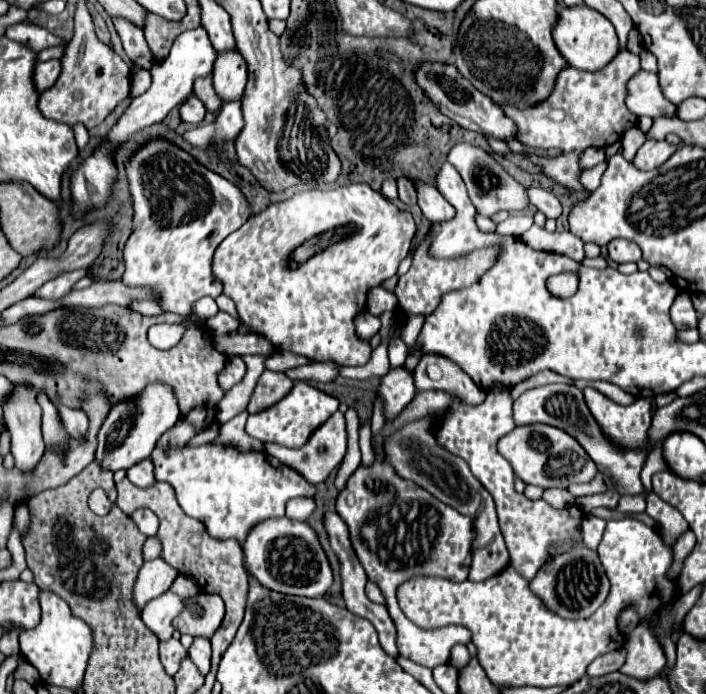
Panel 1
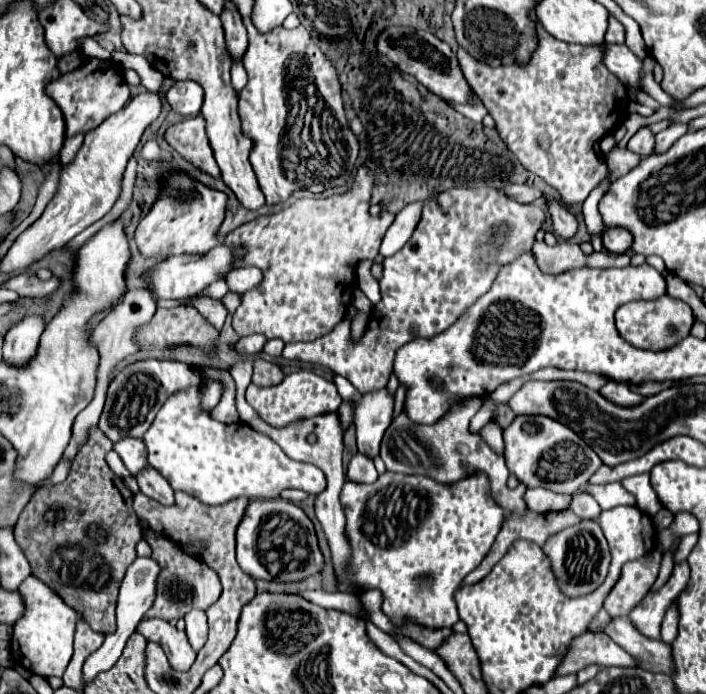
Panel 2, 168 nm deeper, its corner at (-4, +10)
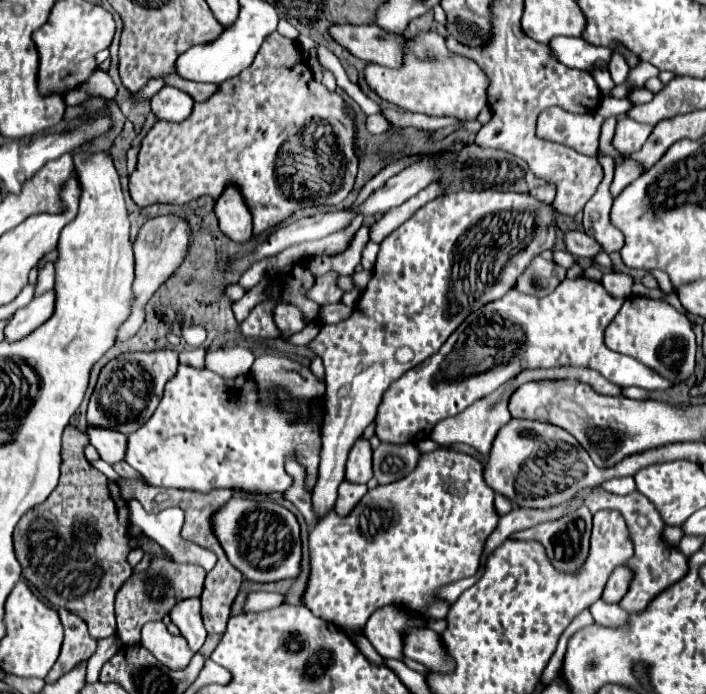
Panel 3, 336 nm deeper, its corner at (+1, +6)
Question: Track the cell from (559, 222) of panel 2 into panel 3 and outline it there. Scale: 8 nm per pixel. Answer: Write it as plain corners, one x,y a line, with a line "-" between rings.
566,232
564,242
566,242
568,252
574,254
574,256
594,258
594,256
598,256
602,252
602,246
594,238
586,236
584,232

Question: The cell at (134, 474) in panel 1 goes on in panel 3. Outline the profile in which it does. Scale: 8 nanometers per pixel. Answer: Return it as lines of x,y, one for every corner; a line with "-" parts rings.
88,426
86,434
88,434
90,444
98,450
104,462
116,464
124,460
124,444
126,444
124,434
110,428
100,428
100,426

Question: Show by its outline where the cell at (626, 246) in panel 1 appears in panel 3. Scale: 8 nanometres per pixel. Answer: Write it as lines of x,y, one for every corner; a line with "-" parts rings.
598,150
596,154
600,166
604,168
604,180
600,182
594,196
584,206
584,230
588,236
598,240
604,248
604,252
618,252
624,246
624,236
614,224
610,222
610,208
612,208
612,196
608,192
614,176
614,164
612,158

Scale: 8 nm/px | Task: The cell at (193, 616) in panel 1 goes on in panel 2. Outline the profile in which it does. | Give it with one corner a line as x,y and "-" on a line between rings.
145,530
145,540
149,540
153,548
153,558
163,566
163,572
157,580
157,600
145,616
159,616
163,620
179,620
189,610
207,610
219,600
221,582
203,560
187,556
175,542
163,536
153,536
147,530

